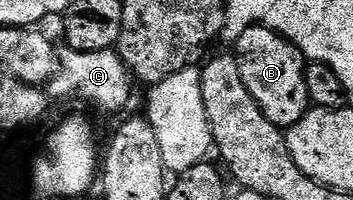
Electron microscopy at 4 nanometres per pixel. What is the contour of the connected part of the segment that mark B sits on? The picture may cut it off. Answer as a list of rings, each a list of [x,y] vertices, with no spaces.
[[[263,25],[245,29],[240,39],[233,42],[232,53],[238,59],[240,79],[244,79],[244,87],[248,87],[260,111],[264,111],[264,119],[268,119],[268,123],[285,131],[311,108],[306,82],[308,62],[293,43],[285,41],[276,31],[266,29]]]

